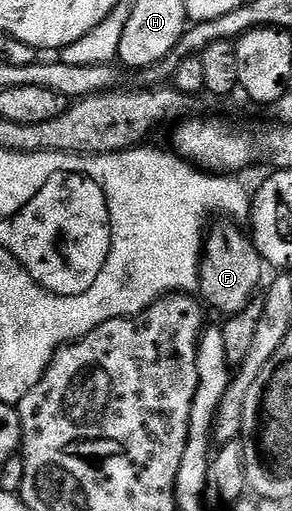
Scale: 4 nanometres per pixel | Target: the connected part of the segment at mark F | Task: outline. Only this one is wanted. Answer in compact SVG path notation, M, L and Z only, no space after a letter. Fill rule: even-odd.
M214 222L209 224L204 235L202 267L198 270L198 291L201 302L207 308L215 307L222 317L229 317L240 313L240 309L244 309L244 305L248 305L259 294L263 286L264 264L260 253L254 248L251 236L243 228L242 232L237 222Z

